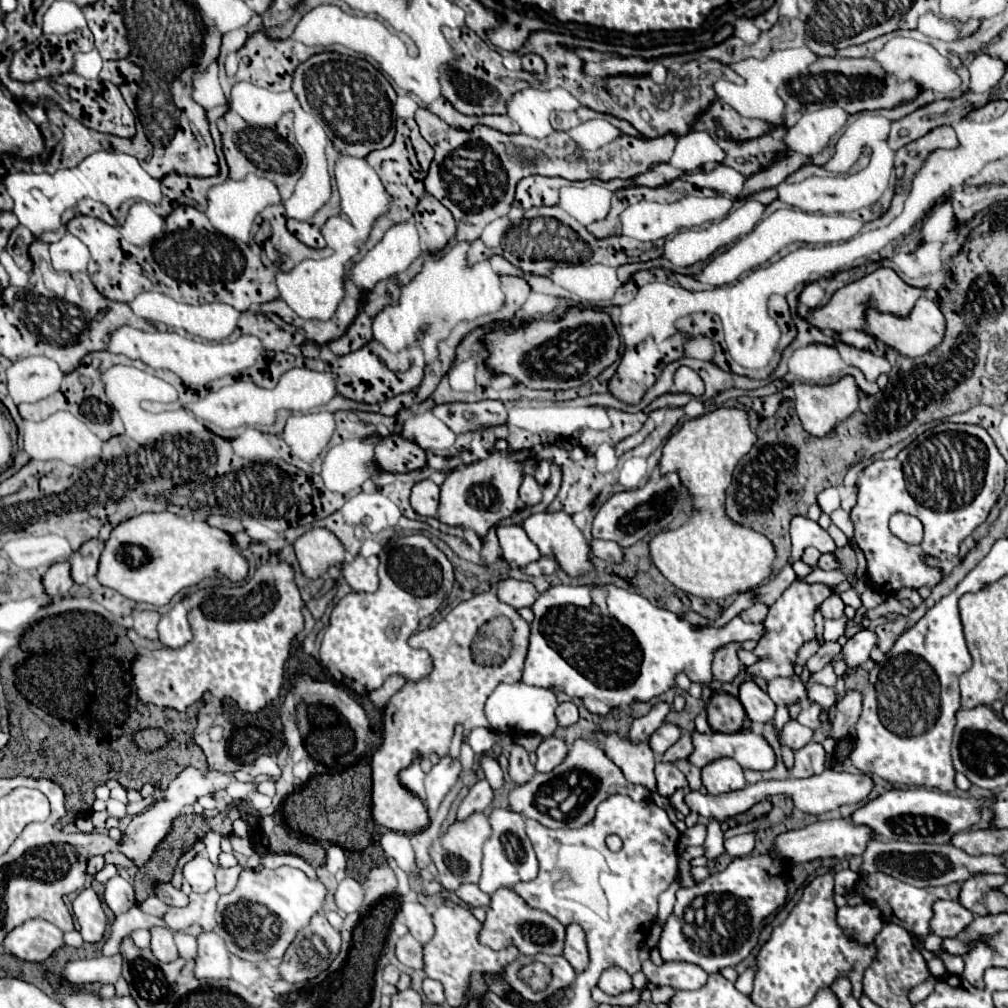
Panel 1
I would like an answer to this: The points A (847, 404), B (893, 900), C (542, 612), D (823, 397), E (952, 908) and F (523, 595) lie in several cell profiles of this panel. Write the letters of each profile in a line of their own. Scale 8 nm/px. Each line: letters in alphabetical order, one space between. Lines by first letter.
A D
B
C
E
F

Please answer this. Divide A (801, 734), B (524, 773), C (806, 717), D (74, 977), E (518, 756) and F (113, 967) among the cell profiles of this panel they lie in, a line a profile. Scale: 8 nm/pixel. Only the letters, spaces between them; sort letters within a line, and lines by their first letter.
A
B E
C
D F

